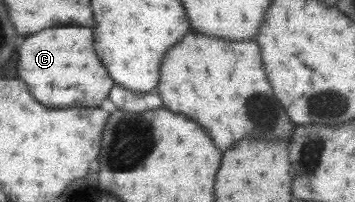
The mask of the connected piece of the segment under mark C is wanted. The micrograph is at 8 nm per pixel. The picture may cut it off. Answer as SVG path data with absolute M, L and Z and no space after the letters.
M53 27L35 33L19 47L19 77L29 81L31 95L53 109L97 107L108 99L113 79L107 75L93 49L93 29L89 27Z

